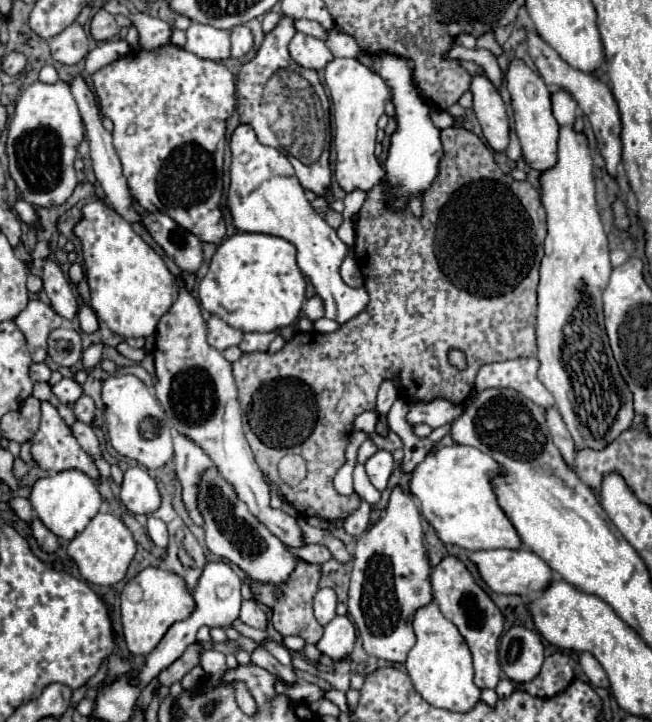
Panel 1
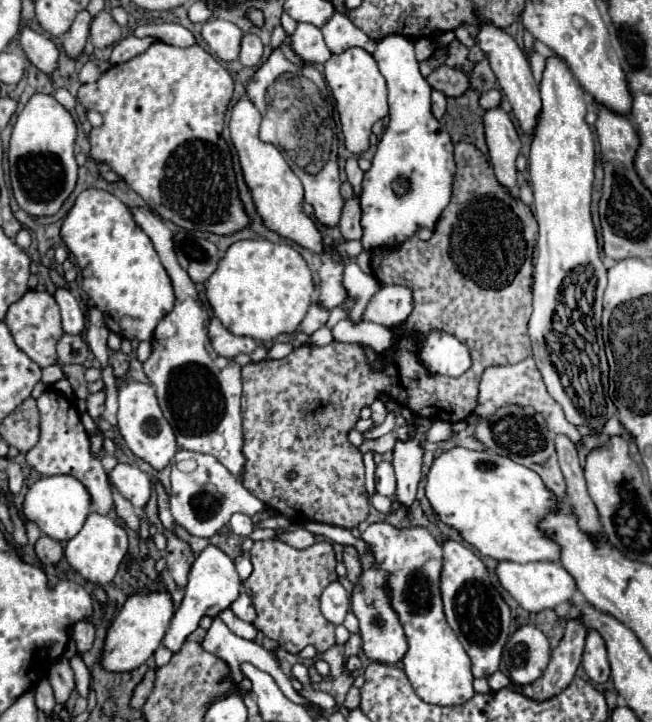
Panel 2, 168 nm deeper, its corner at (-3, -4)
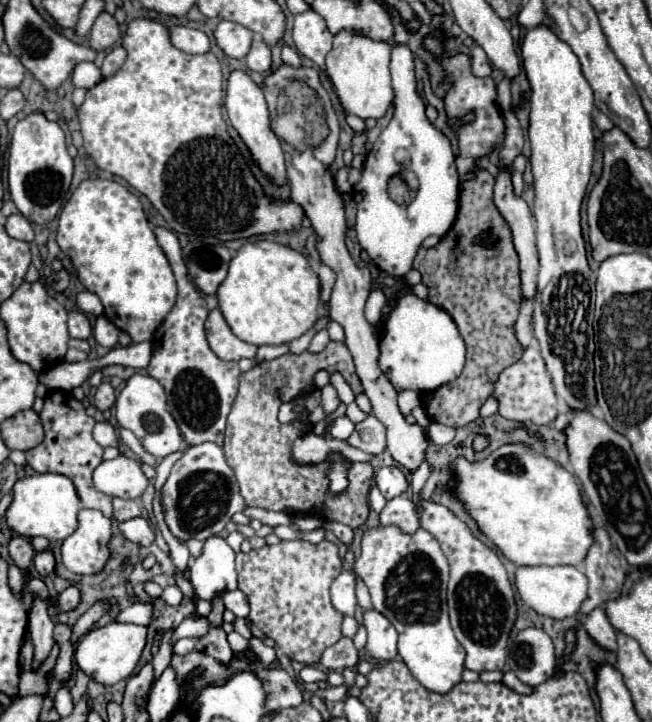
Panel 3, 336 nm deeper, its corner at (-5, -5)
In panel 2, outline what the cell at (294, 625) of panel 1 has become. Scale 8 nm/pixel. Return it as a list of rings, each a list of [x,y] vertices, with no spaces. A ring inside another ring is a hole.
[[[268,539],[254,541],[250,553],[254,569],[250,577],[242,581],[242,587],[256,607],[256,619],[252,625],[268,639],[278,641],[278,645],[292,655],[308,645],[314,645],[318,653],[328,651],[336,643],[334,625],[320,613],[320,595],[326,585],[338,579],[332,543],[320,541],[306,549],[294,549],[280,539]]]

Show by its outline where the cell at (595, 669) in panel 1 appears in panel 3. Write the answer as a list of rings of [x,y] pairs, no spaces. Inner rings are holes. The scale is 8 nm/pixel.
[[[594,608],[586,620],[584,620],[584,630],[588,632],[588,636],[604,650],[608,652],[616,652],[616,630],[612,628],[612,624],[606,618],[604,608]]]

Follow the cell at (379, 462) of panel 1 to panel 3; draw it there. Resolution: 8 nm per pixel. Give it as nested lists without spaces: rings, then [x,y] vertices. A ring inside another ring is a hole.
[[[388,466],[388,468],[380,468],[376,472],[376,486],[378,490],[384,494],[386,500],[392,500],[400,494],[406,492],[408,488],[408,482],[406,482],[406,476],[404,472],[398,468],[398,466]]]

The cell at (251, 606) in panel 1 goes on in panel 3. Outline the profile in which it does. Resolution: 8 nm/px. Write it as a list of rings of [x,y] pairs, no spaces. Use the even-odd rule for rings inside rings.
[[[234,590],[234,592],[224,592],[222,594],[224,598],[224,606],[238,618],[246,618],[248,612],[250,612],[250,606],[248,606],[248,600],[244,596],[244,592],[240,590]]]

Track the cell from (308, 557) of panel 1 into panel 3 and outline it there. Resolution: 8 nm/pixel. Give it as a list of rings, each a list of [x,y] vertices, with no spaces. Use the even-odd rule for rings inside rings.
[[[396,526],[368,528],[362,536],[362,554],[354,562],[354,572],[368,586],[374,610],[384,614],[398,630],[398,654],[400,654],[402,662],[408,666],[408,670],[412,672],[412,676],[426,690],[442,694],[442,696],[448,694],[456,684],[460,684],[466,652],[464,652],[462,644],[456,640],[456,636],[450,628],[450,622],[448,622],[448,608],[446,608],[448,560],[440,550],[438,540],[424,528],[414,534],[406,534]]]

